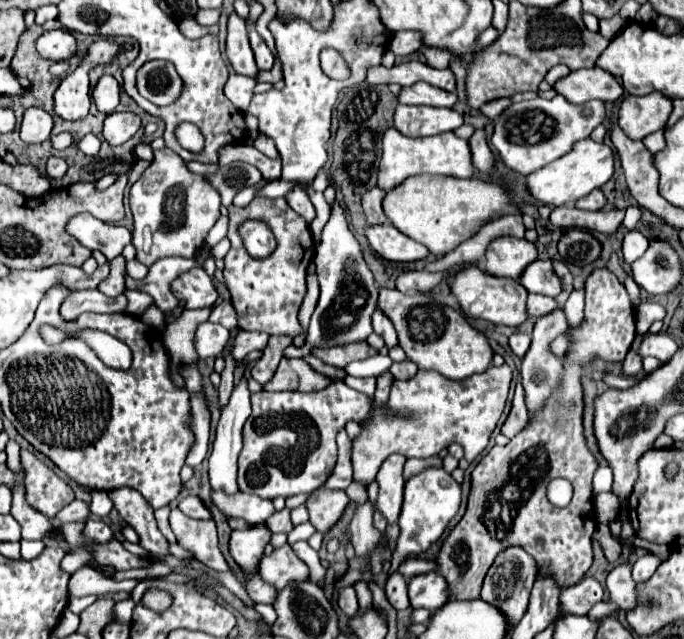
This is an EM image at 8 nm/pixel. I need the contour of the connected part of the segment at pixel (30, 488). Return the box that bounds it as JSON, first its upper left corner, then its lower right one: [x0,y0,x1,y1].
[21,450,75,518]

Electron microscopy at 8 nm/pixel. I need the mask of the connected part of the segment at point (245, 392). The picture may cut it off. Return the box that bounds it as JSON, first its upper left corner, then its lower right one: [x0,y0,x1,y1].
[209,378,251,492]

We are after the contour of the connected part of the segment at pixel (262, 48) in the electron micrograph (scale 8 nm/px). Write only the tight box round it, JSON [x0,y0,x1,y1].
[247,26,273,70]

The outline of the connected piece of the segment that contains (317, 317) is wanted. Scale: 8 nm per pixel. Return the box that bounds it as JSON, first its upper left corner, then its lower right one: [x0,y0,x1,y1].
[283,200,377,358]

